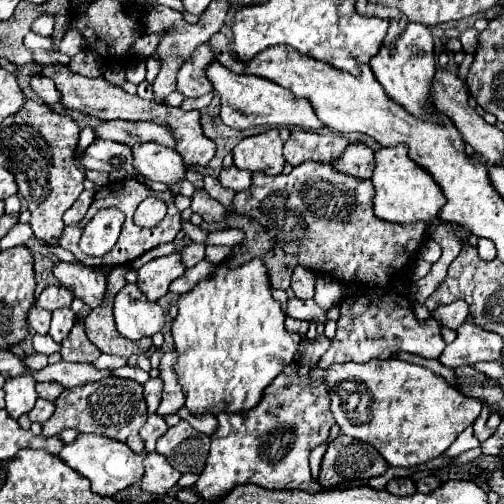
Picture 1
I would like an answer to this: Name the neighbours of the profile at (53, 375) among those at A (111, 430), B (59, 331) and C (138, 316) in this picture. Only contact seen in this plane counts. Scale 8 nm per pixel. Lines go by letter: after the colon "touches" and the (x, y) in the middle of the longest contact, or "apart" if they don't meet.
A: touches (88, 383)
B: apart
C: apart

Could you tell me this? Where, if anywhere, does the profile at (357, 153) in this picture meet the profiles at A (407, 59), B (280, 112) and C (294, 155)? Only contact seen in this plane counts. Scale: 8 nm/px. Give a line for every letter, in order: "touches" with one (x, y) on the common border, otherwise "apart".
A: apart
B: apart
C: touches (340, 154)

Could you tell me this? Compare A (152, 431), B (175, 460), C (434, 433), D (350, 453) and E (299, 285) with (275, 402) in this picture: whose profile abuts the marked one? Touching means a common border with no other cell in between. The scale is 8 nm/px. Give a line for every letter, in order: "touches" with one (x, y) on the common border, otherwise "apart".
A: apart
B: touches (207, 457)
C: touches (328, 395)
D: touches (320, 483)
E: apart

